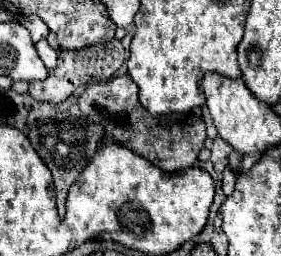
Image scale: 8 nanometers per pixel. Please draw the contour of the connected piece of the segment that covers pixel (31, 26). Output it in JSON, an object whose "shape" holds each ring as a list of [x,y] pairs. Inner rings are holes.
{"shape":[[[21,16],[19,22],[21,22],[29,32],[31,32],[33,42],[39,42],[39,40],[47,38],[47,34],[49,34],[47,24],[45,24],[41,18],[37,18],[37,16]]]}

